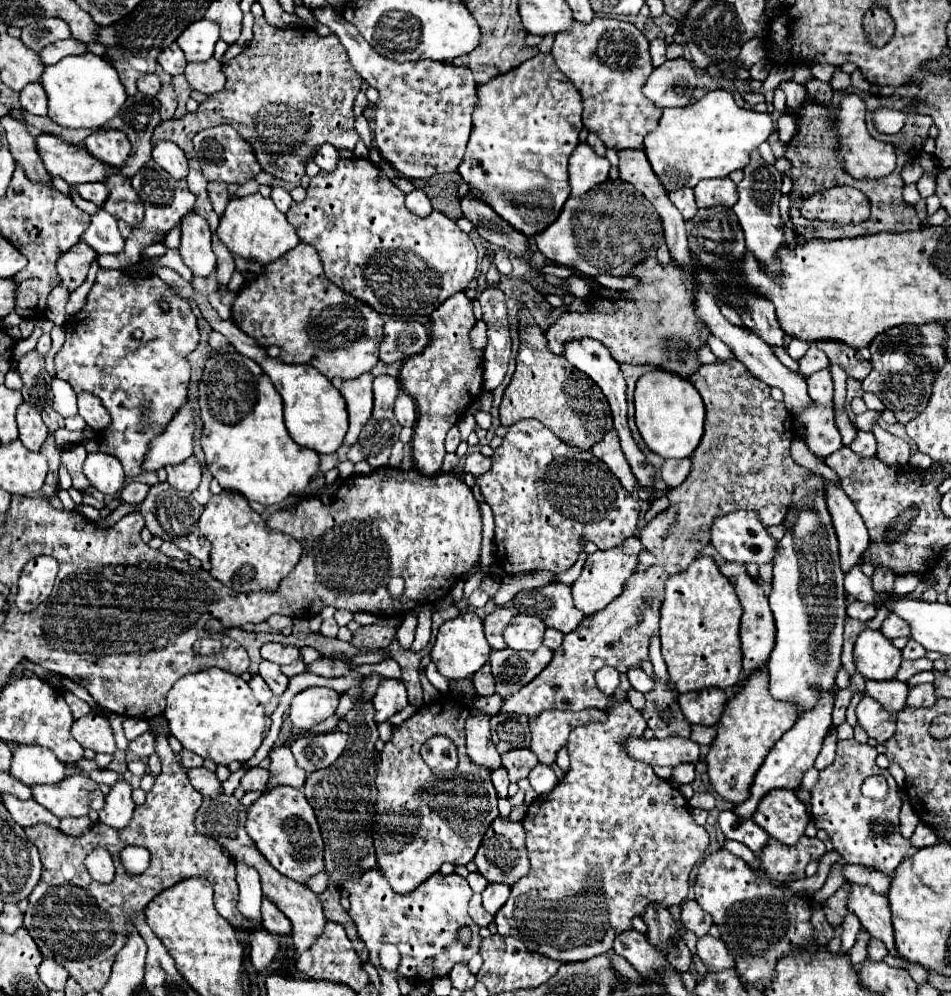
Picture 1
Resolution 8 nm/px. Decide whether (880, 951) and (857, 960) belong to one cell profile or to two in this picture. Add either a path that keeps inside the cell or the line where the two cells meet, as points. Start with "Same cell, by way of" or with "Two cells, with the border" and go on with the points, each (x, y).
Two cells, with the border (870, 960), (868, 958), (867, 947), (868, 940), (872, 936)

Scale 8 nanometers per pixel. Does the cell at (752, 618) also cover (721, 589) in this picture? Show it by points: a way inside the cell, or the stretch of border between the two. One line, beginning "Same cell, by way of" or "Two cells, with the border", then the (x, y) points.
Two cells, with the border (719, 566), (721, 573), (726, 575), (727, 579), (733, 584), (735, 593), (744, 609), (740, 622), (743, 679)

